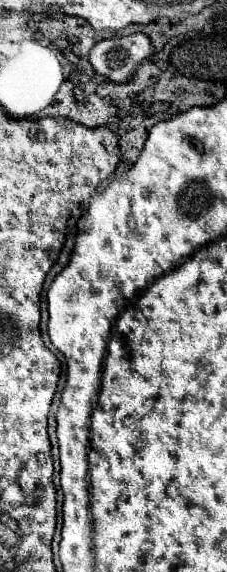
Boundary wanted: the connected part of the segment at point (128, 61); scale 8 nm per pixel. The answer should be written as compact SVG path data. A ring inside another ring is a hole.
M137 32L97 42L89 52L89 62L97 74L119 84L129 80L137 66L149 56L151 42L145 34Z

